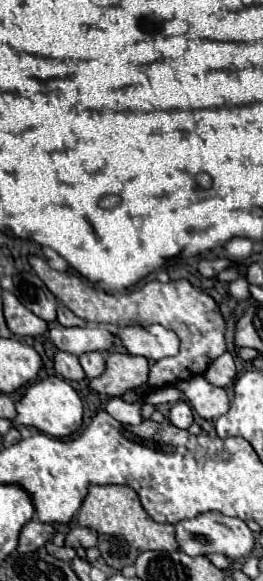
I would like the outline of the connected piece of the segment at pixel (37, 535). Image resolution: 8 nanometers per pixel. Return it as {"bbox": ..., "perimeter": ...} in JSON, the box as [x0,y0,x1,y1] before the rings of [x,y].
{"bbox":[18,521,56,553],"perimeter":[[[30,521],[20,531],[18,551],[20,553],[32,553],[32,551],[44,547],[48,541],[52,541],[54,533],[56,533],[56,529],[52,525],[46,525],[46,523],[40,523],[40,521]]]}

